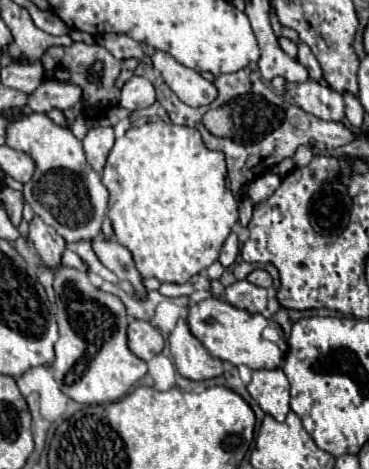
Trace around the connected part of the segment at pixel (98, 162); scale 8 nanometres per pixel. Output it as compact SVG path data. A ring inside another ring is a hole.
M95 127L89 129L89 133L83 139L83 147L85 147L85 155L89 165L99 173L105 167L107 155L113 147L113 129L111 127Z

